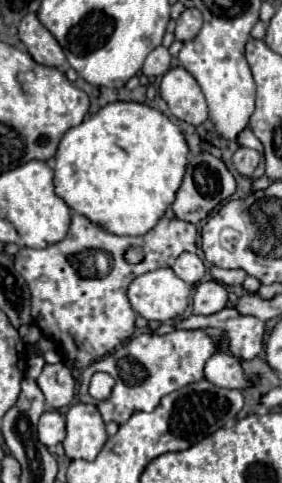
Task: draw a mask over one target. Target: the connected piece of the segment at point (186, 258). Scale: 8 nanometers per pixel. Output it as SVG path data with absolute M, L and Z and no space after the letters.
M183 252L177 258L177 262L173 264L173 270L181 280L185 280L191 286L197 284L205 276L205 266L203 266L201 258L197 254L191 254L191 252Z

